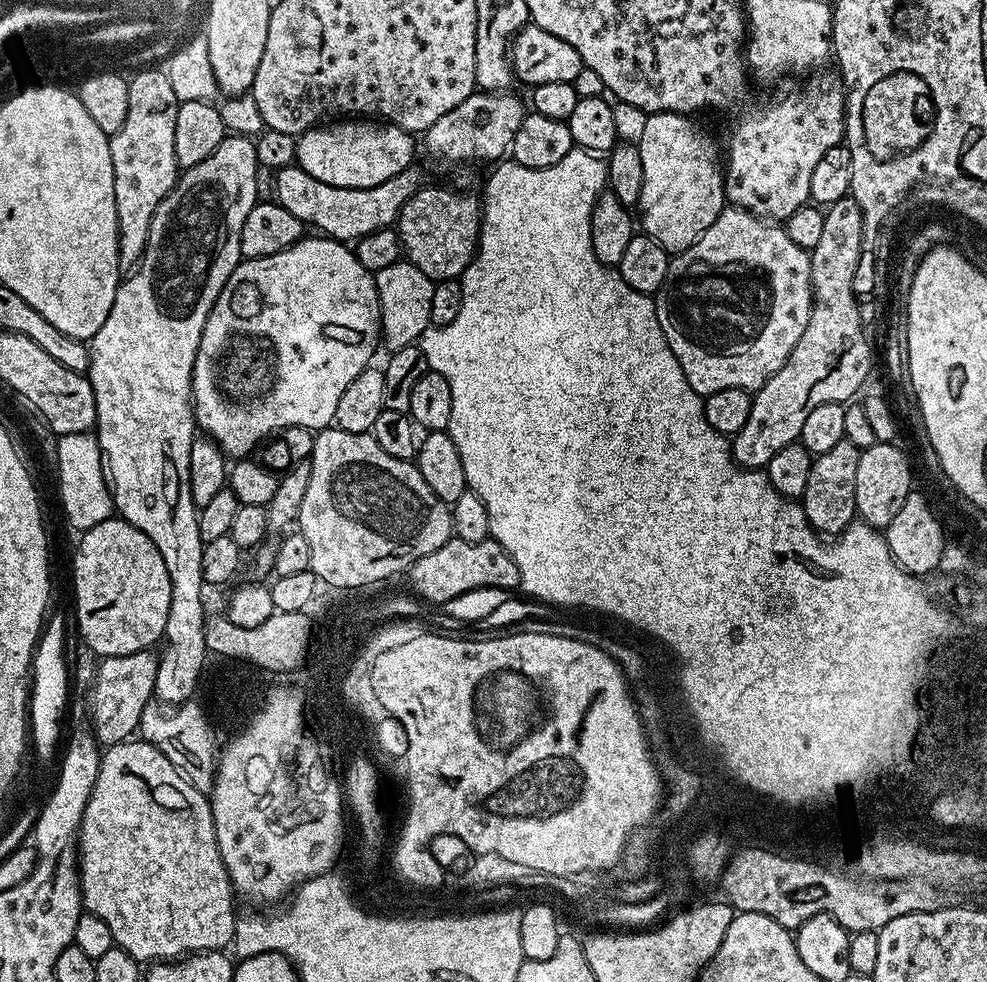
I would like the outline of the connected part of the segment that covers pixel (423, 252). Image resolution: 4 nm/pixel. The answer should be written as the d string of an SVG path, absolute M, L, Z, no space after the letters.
M420 187L402 206L394 227L400 235L403 255L426 278L455 280L463 276L468 263L476 255L476 244L480 241L480 217L482 200L479 195L455 192L452 188Z

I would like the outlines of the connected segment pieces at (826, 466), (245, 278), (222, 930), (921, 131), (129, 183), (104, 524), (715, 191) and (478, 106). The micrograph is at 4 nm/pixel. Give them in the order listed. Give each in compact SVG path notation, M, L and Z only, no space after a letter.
M838 442L826 454L815 457L810 466L810 478L802 497L802 507L810 526L828 538L835 538L857 519L856 487L858 486L858 458L862 449L854 442Z
M324 234L313 235L278 254L270 254L257 260L241 259L239 266L230 274L226 286L222 286L222 294L218 294L206 318L206 326L202 330L202 342L198 342L198 354L194 358L192 406L199 431L205 437L211 437L219 445L225 457L247 457L271 432L272 435L279 434L284 428L302 426L319 430L329 427L336 418L338 398L342 398L346 386L350 386L350 382L354 382L354 378L358 378L358 374L362 374L362 370L373 363L372 355L376 352L376 344L378 348L381 343L380 303L373 273L364 269L362 262L358 262L355 251L347 243L331 239Z
M129 738L123 744L113 744L103 749L100 757L98 778L92 787L90 798L86 802L86 810L82 814L78 833L78 867L80 870L80 899L87 911L93 912L106 926L110 926L112 943L117 948L126 950L141 962L171 962L197 952L214 952L224 950L233 943L236 934L238 911L232 905L234 889L232 879L228 877L226 866L222 862L222 854L218 850L216 831L212 821L212 805L205 793L199 792L192 783L174 767L155 744L146 744L143 739Z
M899 71L898 74L887 75L870 86L863 102L862 124L864 140L872 156L883 163L899 155L904 155L923 143L928 126L922 122L918 114L918 100L928 96L928 87L912 72Z
M148 66L143 70L137 71L135 75L129 79L128 89L130 90L130 106L126 109L126 122L122 122L122 130L115 132L109 139L108 145L110 146L110 158L112 159L112 165L114 166L114 202L116 203L116 221L118 222L118 250L120 251L120 262L124 266L135 266L140 262L140 255L144 252L146 246L146 238L148 237L148 231L150 230L150 222L152 221L152 215L154 210L162 202L162 198L166 198L166 194L176 185L176 178L178 175L178 169L176 167L176 159L174 158L174 118L178 114L178 101L174 90L170 86L170 78L167 71L161 70L159 67Z
M109 518L98 522L98 526L83 529L80 541L76 544L76 553L72 556L72 592L76 595L76 624L80 627L80 636L84 644L92 652L97 652L97 657L121 656L122 654L134 654L135 652L149 651L152 644L161 643L164 631L166 630L166 618L170 614L170 602L172 601L172 587L170 586L170 574L166 574L166 562L162 554L152 544L148 543L146 534L134 526L130 526L119 518Z
M653 112L647 117L644 129L640 132L638 147L642 154L642 194L638 205L638 224L643 235L648 236L662 250L669 254L684 252L718 218L726 206L724 195L724 168L722 167L722 148L704 128L695 124L695 119L679 112Z
M473 92L466 102L458 102L450 114L442 114L434 126L423 133L422 148L436 160L444 164L472 164L475 160L492 160L496 162L500 156L511 149L514 134L518 134L518 126L522 126L526 115L526 104L513 94L498 92Z

